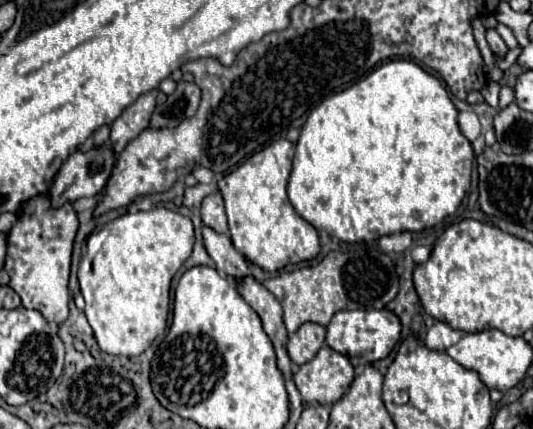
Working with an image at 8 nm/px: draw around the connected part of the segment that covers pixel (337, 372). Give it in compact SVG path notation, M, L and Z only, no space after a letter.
M323 346L317 356L295 374L295 386L307 404L335 404L351 386L355 368L349 358Z

